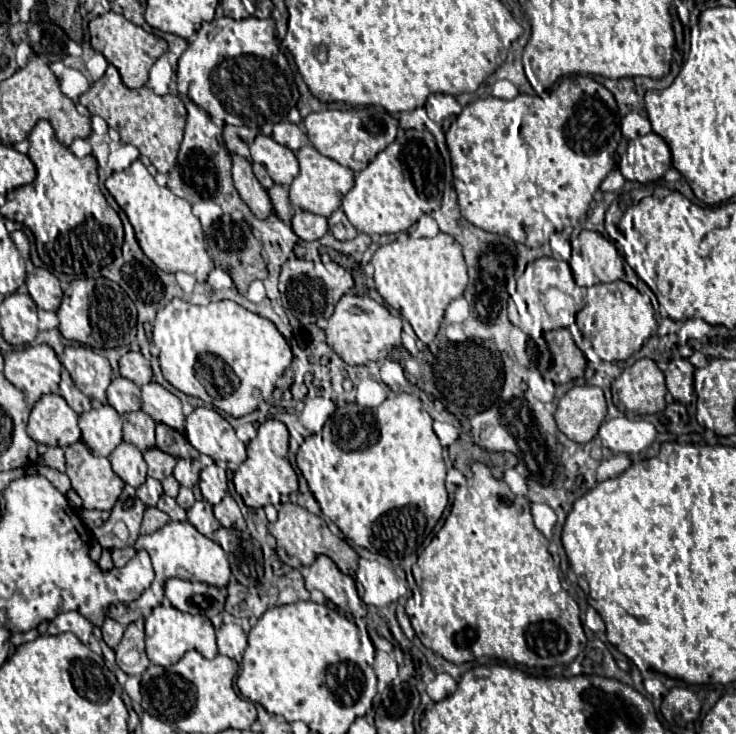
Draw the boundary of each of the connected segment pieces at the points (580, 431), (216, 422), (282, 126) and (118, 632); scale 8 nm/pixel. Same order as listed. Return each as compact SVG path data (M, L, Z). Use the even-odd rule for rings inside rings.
M574 386L570 388L556 406L554 412L560 432L574 442L590 442L600 422L606 418L606 400L596 386Z
M196 408L188 418L186 418L186 438L188 442L200 452L210 456L218 464L242 464L246 460L246 446L242 440L238 440L234 428L216 412L214 408Z
M278 122L274 124L274 132L272 132L272 138L282 144L282 146L288 146L290 150L300 150L302 146L308 144L308 136L292 122Z
M106 618L104 626L102 626L102 638L104 638L104 642L106 642L112 650L116 650L116 646L120 644L122 634L124 634L124 626L118 624L118 622L112 620L112 618Z

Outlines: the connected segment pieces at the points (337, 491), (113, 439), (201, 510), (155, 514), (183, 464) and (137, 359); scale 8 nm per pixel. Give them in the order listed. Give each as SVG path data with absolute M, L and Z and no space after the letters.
M390 394L376 408L362 408L358 404L338 408L322 432L308 436L300 444L296 464L306 482L310 482L310 492L318 500L322 514L330 518L346 538L356 546L368 548L372 554L382 554L396 562L396 558L408 558L424 546L448 506L442 452L444 448L432 430L432 418L416 406L410 394Z
M104 404L98 410L82 412L80 430L82 442L96 456L110 456L114 448L122 442L122 420L110 404Z
M196 502L190 510L188 510L188 520L190 524L204 536L212 538L212 534L220 528L220 522L214 518L212 514L212 506L208 502Z
M146 508L144 520L142 520L142 528L140 528L140 534L154 534L158 528L166 526L168 522L170 522L168 514L160 512L158 508Z
M178 460L176 468L174 468L174 478L180 482L180 486L184 488L194 488L198 484L198 476L200 476L200 462L198 460Z
M128 352L120 358L120 374L138 386L144 386L152 380L150 362L140 352Z

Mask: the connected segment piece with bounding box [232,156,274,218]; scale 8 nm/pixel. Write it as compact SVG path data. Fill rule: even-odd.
M232 156L232 178L234 188L238 190L240 198L248 204L256 218L270 218L274 214L274 206L268 192L260 186L250 162L242 156Z

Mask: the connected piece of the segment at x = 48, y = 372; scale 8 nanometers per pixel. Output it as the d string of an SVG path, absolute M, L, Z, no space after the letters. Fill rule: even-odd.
M48 344L26 346L6 354L4 376L24 392L28 404L36 404L44 394L58 392L62 364Z

